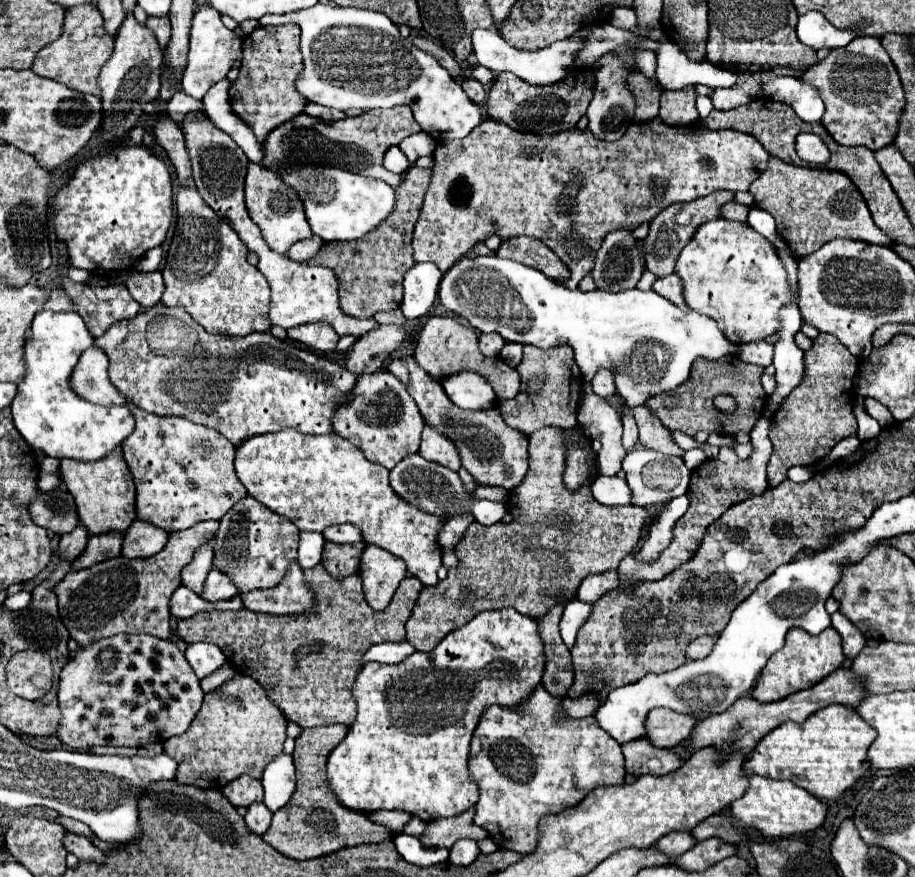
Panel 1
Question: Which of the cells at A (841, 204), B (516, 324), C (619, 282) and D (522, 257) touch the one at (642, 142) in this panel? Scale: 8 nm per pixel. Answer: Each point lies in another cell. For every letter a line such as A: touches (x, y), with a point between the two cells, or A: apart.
A: touches (760, 174)
B: touches (454, 264)
C: touches (603, 239)
D: touches (545, 244)

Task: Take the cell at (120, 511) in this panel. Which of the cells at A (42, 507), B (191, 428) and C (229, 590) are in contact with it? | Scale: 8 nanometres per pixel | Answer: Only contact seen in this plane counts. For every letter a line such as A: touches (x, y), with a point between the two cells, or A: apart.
A: touches (73, 500)
B: touches (134, 486)
C: apart

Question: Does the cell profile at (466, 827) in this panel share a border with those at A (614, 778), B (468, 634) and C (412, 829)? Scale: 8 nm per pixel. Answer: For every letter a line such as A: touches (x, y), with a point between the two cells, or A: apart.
A: touches (478, 824)
B: touches (450, 816)
C: touches (423, 831)

